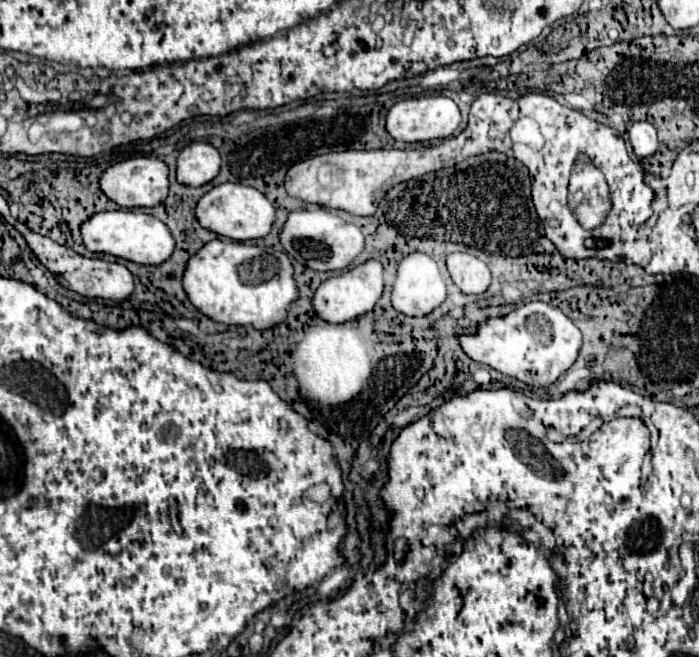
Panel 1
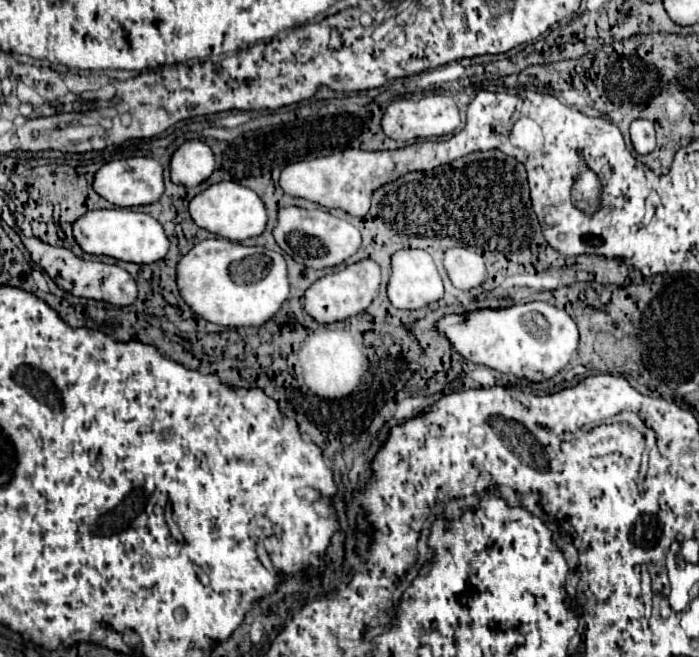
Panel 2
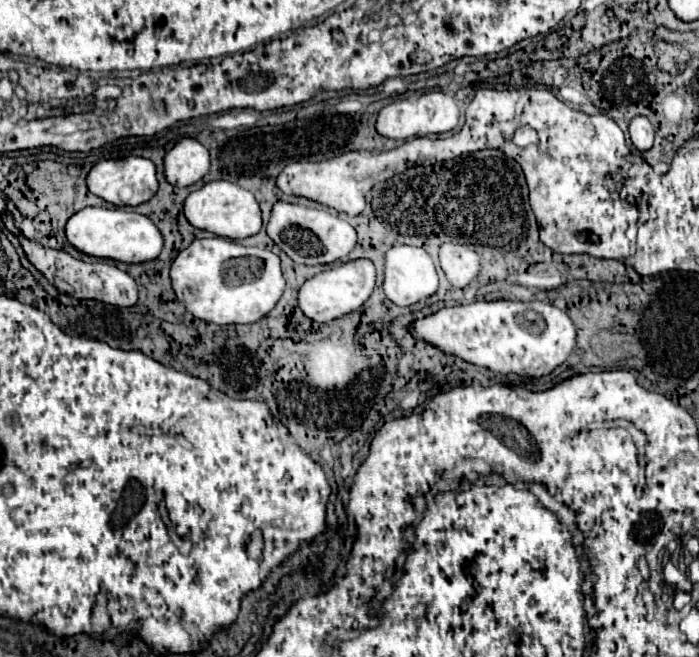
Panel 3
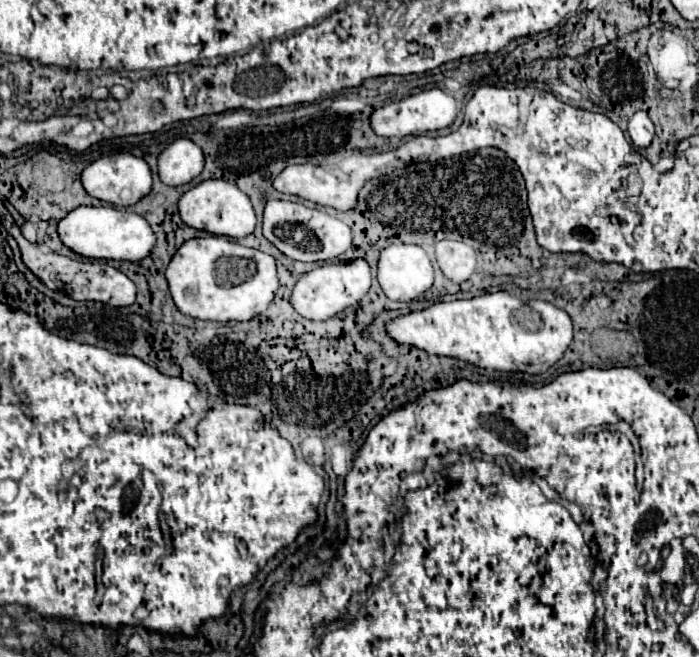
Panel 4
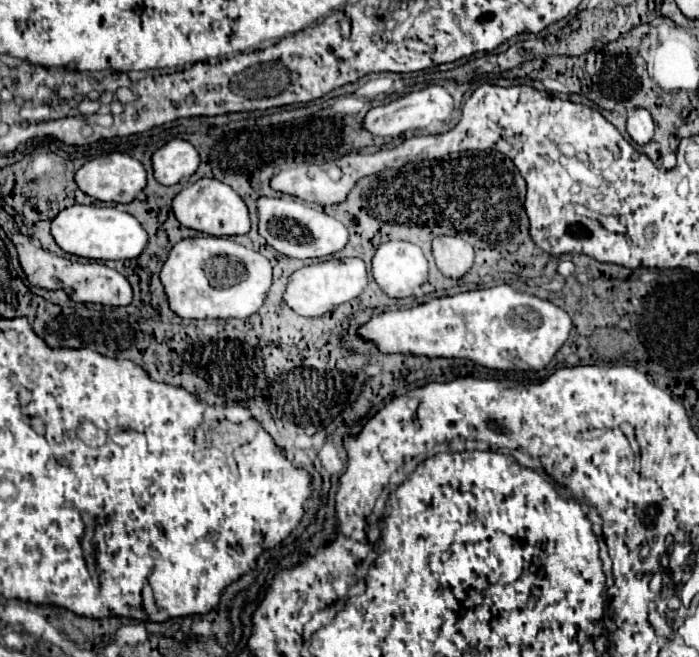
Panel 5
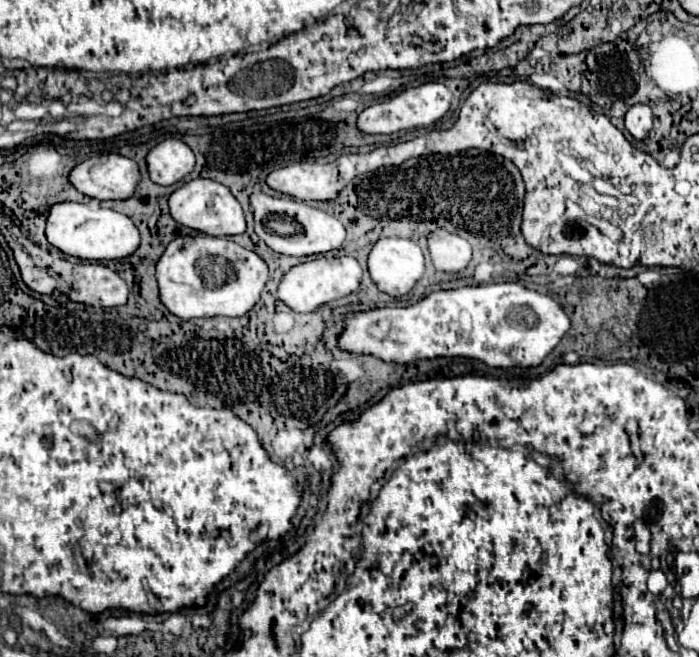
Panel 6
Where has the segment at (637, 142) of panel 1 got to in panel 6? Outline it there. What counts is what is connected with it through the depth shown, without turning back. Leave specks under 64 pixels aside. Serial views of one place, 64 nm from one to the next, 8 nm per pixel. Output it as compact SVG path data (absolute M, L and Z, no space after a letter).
M634 104L626 112L626 130L642 140L652 130L652 108L648 104Z

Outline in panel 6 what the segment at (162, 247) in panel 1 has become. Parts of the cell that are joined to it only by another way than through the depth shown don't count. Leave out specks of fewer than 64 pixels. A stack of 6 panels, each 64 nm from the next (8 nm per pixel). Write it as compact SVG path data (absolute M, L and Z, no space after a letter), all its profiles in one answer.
M60 202L50 206L46 238L60 252L82 260L118 260L134 254L140 244L140 234L128 216L102 206L78 202Z

